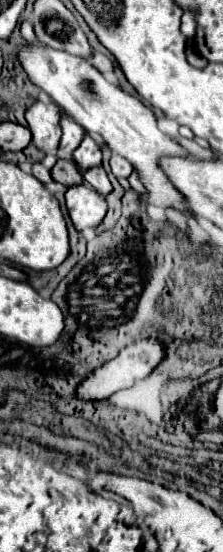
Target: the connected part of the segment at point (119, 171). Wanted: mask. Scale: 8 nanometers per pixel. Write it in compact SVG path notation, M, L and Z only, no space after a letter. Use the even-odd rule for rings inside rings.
M113 154L113 156L111 156L111 172L113 172L117 178L121 178L121 176L129 178L131 172L133 172L133 166L129 166L129 160L121 158L119 154Z

